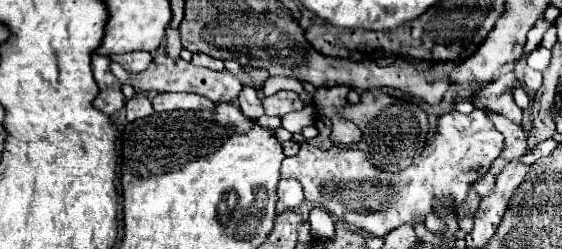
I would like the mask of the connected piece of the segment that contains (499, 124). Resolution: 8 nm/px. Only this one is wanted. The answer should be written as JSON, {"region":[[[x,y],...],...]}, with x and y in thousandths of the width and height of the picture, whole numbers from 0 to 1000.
{"region":[[[863,438],[863,454],[877,486],[881,518],[888,534],[895,534],[895,550],[899,550],[899,598],[895,598],[891,631],[899,631],[899,639],[923,639],[938,606],[938,550],[934,550],[931,510],[913,494],[909,478],[888,462],[888,454],[870,446],[870,438]]]}

